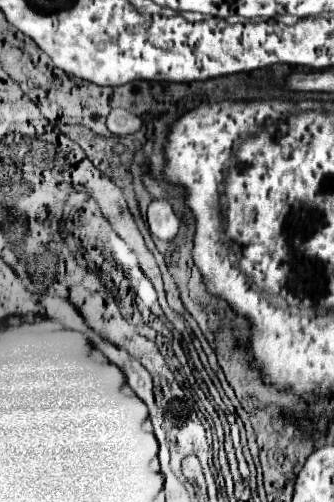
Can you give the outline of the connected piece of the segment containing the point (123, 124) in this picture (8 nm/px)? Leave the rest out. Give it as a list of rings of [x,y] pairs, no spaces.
[[[112,109],[110,115],[108,115],[108,129],[112,135],[116,137],[126,137],[126,135],[134,135],[140,131],[142,127],[142,121],[140,117],[132,115],[130,111],[126,109]]]

